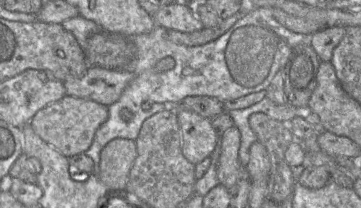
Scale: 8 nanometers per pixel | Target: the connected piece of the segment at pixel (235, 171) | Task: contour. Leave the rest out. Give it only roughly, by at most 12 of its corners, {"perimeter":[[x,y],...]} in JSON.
{"perimeter":[[230,127],[220,138],[219,184],[227,189],[249,179],[238,157],[240,132]]}

